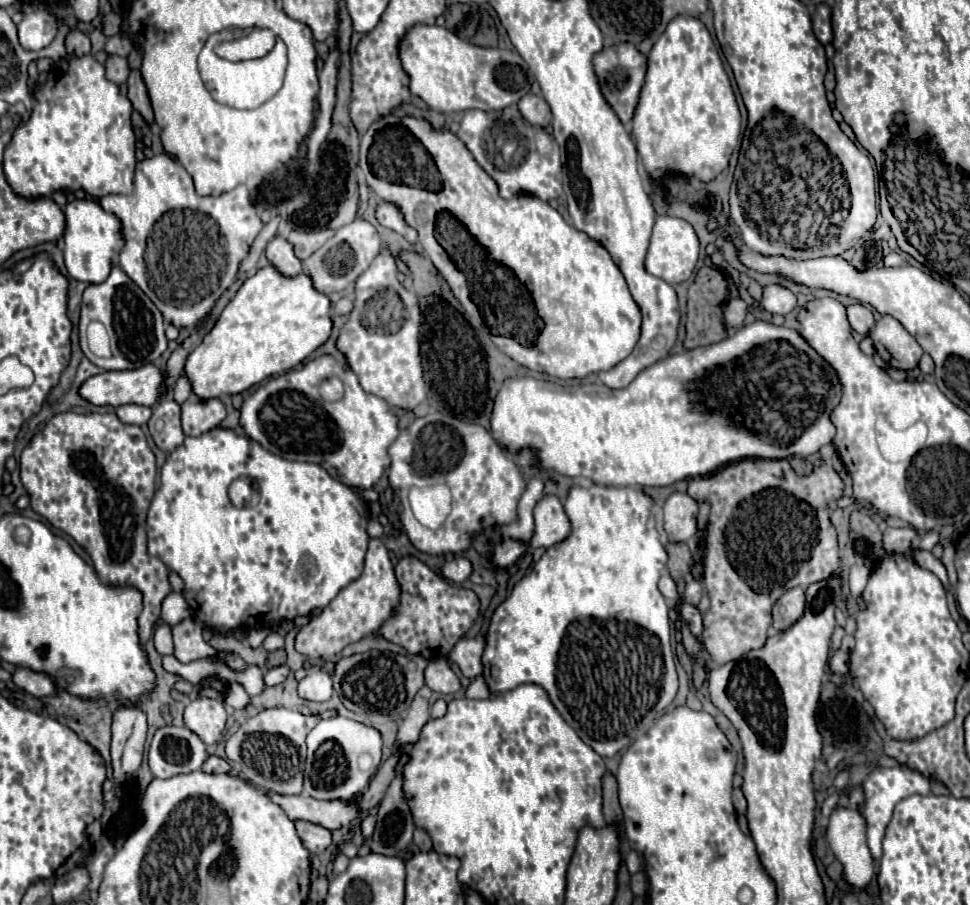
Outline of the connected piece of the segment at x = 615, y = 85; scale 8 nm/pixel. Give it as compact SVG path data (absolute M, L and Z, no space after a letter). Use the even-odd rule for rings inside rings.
M623 42L623 44L613 44L609 48L603 48L603 52L599 52L599 56L595 56L593 64L595 64L595 74L599 80L603 98L607 100L607 104L611 104L611 108L619 116L621 124L627 130L631 130L631 118L633 118L633 112L637 106L637 98L639 98L639 90L643 86L645 72L647 72L647 58L633 44Z

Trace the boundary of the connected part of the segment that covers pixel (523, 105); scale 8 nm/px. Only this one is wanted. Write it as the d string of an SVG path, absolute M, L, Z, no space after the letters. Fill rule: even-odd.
M535 94L523 96L523 100L519 100L519 110L523 118L533 126L547 128L551 122L551 110L549 104L543 100L543 96L535 96Z

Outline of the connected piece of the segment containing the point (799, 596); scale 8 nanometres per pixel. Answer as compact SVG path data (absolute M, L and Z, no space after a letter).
M791 588L787 590L773 606L773 630L781 632L787 626L791 626L793 622L797 622L801 618L805 610L805 588Z

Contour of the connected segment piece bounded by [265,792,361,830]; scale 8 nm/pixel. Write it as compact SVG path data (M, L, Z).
M265 792L271 802L279 804L289 820L307 820L319 824L327 830L347 828L361 812L359 796L355 800L315 800L307 794L297 796L281 796L273 792Z

